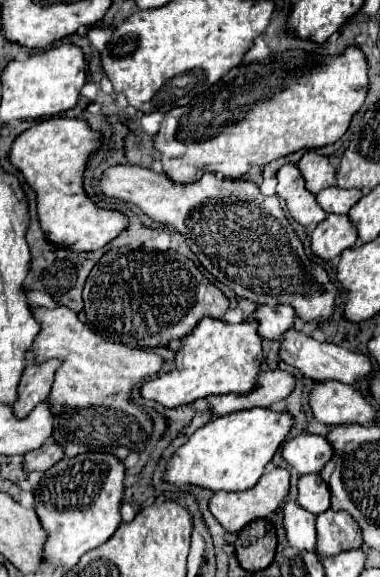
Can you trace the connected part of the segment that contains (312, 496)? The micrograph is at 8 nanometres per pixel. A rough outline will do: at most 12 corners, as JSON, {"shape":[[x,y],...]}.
{"shape":[[301,475],[297,503],[319,515],[331,507],[319,475]]}

